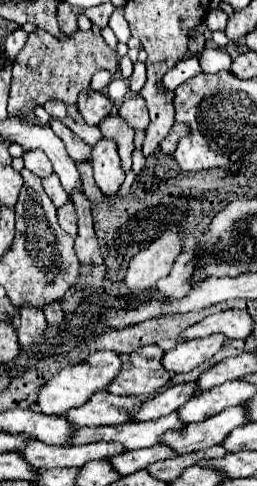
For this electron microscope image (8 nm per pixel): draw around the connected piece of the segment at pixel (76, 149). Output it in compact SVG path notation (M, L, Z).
M50 119L50 129L64 141L64 145L66 145L66 151L68 151L68 155L74 159L74 161L86 161L86 159L90 159L90 145L86 145L82 139L78 139L64 123L60 123L58 119Z

